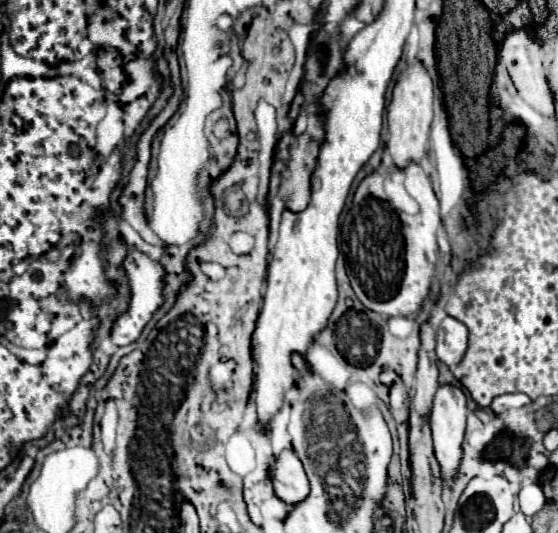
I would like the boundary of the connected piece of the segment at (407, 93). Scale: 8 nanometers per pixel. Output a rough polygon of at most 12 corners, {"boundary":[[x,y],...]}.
{"boundary":[[406,63],[388,105],[388,149],[420,163],[432,123],[432,79]]}

